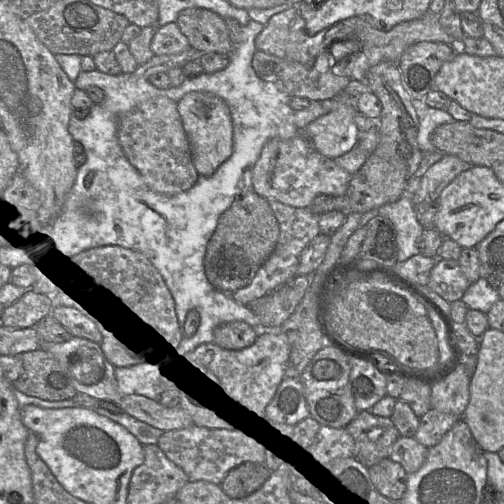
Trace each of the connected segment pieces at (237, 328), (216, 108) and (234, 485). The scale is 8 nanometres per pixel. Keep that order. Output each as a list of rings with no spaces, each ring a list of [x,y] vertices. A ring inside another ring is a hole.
[[[243,321],[221,324],[214,330],[213,343],[229,349],[241,350],[253,345],[259,336],[259,331]]]
[[[193,91],[177,102],[177,109],[189,141],[195,169],[200,177],[211,176],[233,153],[233,121],[229,107],[215,94]]]
[[[245,463],[229,471],[220,487],[229,498],[240,499],[257,491],[268,477],[262,466]]]

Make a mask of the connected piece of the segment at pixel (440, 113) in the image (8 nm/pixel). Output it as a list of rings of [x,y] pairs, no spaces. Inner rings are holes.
[[[413,99],[412,105],[419,119],[417,142],[421,145],[422,152],[439,151],[431,141],[432,132],[438,126],[451,123],[455,119],[447,110],[439,110],[428,106],[423,99]]]

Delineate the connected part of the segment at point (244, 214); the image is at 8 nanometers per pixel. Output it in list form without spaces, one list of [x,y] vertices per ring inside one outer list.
[[[253,189],[237,196],[231,206],[219,216],[215,231],[207,243],[204,270],[210,284],[217,290],[231,295],[238,289],[247,286],[274,251],[279,233],[279,223],[266,198],[257,194]]]

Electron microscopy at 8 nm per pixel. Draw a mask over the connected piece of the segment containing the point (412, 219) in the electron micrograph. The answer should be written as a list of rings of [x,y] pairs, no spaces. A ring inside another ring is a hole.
[[[405,193],[395,202],[364,213],[359,227],[366,226],[371,219],[378,215],[387,217],[395,228],[398,262],[404,262],[419,254],[417,239],[424,228],[416,217],[410,195]]]

